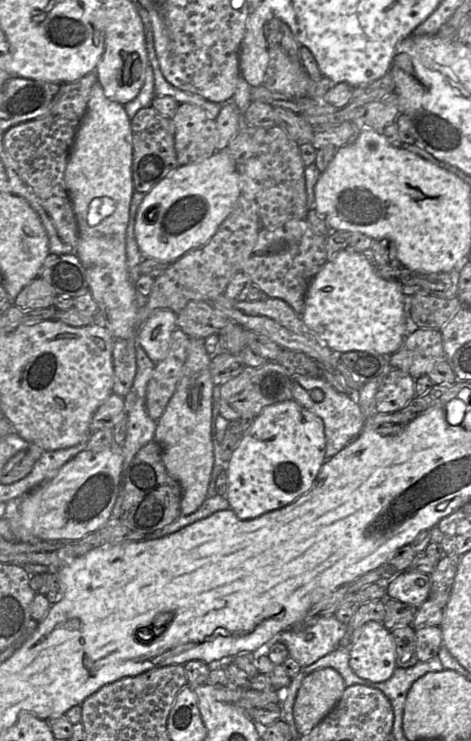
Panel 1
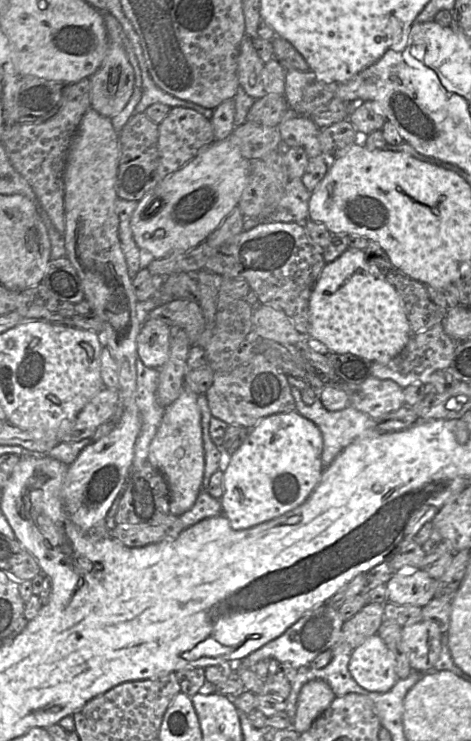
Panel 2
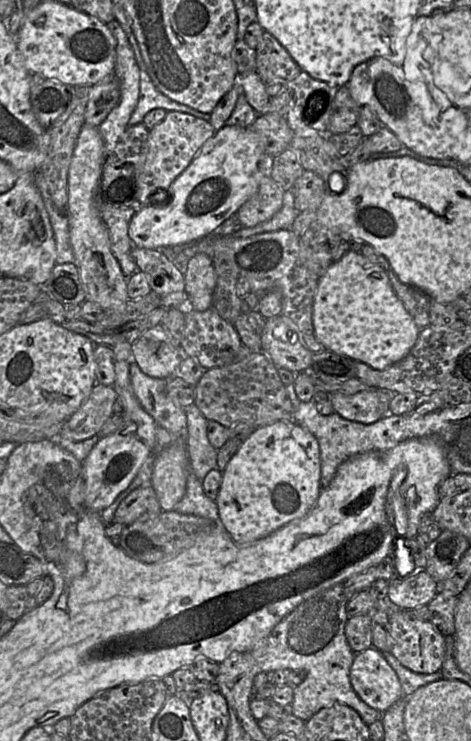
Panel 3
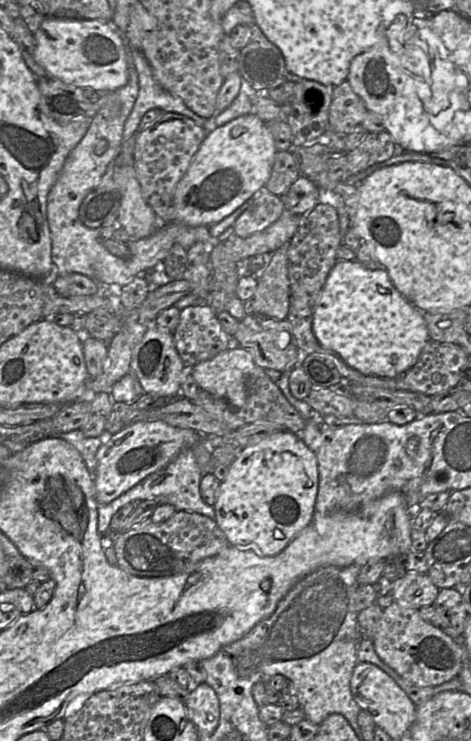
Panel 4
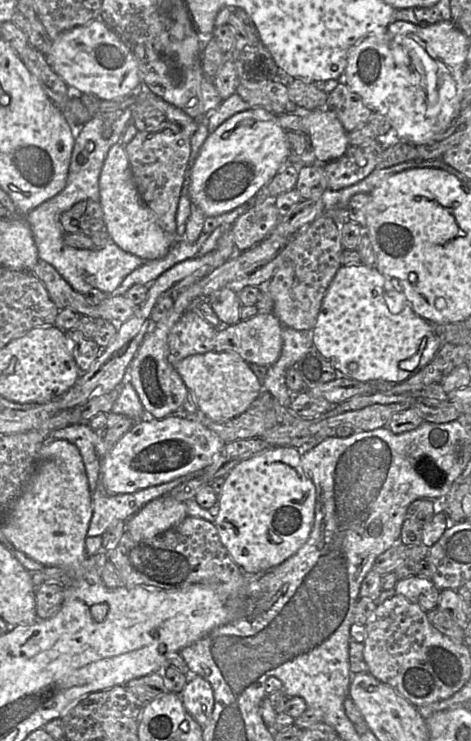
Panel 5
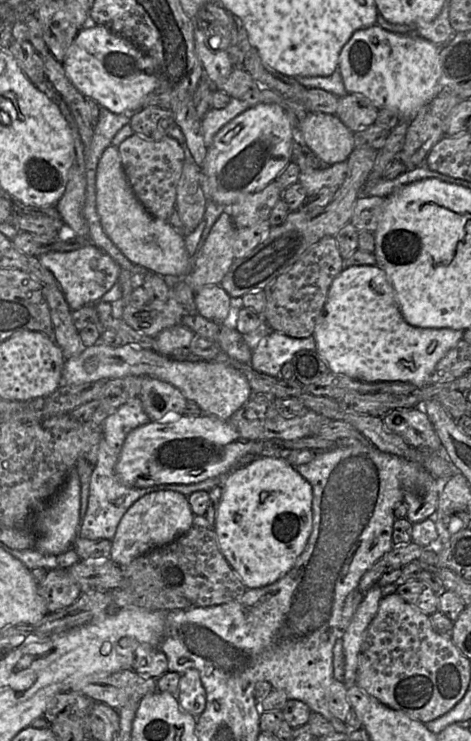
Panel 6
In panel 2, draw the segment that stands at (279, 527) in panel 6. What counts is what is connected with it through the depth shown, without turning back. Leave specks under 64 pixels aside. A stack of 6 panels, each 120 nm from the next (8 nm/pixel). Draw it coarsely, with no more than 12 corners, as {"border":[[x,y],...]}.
{"border":[[297,411],[249,430],[224,471],[222,515],[244,530],[306,503],[323,437]]}

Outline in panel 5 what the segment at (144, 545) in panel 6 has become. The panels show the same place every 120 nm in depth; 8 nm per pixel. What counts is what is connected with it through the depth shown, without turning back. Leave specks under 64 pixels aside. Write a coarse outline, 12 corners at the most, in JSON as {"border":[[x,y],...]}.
{"border":[[156,498],[126,521],[135,539],[148,539],[188,516],[185,502]]}

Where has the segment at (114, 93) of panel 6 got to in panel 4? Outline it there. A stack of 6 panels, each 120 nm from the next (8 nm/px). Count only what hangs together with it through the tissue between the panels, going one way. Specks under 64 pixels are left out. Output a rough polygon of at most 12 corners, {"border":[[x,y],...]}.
{"border":[[46,16],[37,63],[67,85],[128,82],[129,43],[108,21]]}

